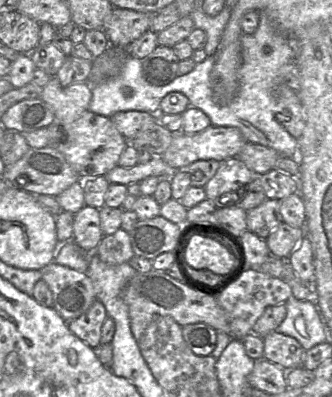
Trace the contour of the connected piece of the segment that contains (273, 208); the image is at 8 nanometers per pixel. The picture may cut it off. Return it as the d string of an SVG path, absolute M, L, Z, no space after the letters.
M266 199L259 206L246 211L247 230L266 240L270 233L283 222L280 201Z

